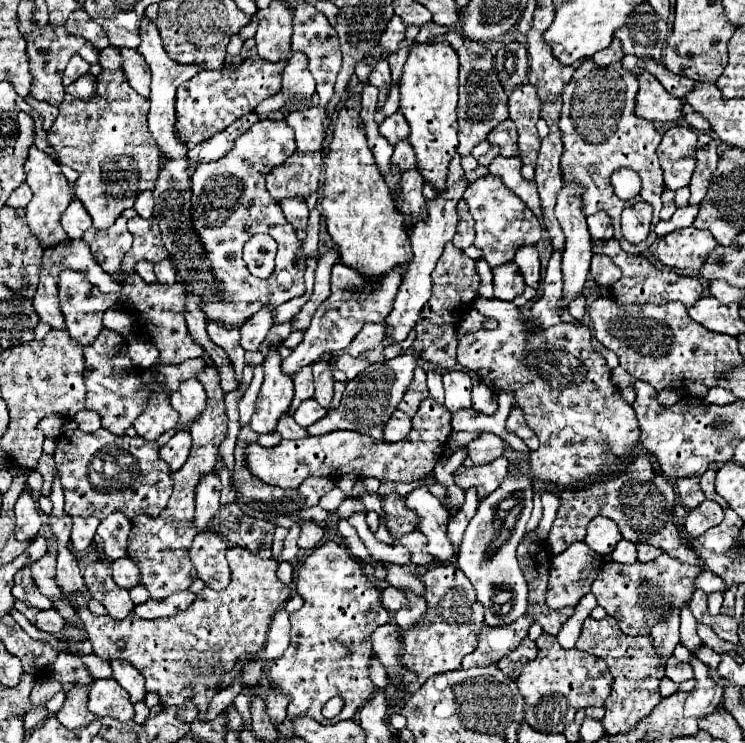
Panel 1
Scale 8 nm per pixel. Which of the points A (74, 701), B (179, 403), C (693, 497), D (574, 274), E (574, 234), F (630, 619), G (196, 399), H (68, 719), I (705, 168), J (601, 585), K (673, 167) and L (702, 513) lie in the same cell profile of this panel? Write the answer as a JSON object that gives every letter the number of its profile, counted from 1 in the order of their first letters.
{"A":1,"B":2,"C":3,"D":4,"E":4,"F":5,"G":2,"H":1,"I":6,"J":5,"K":7,"L":8}

